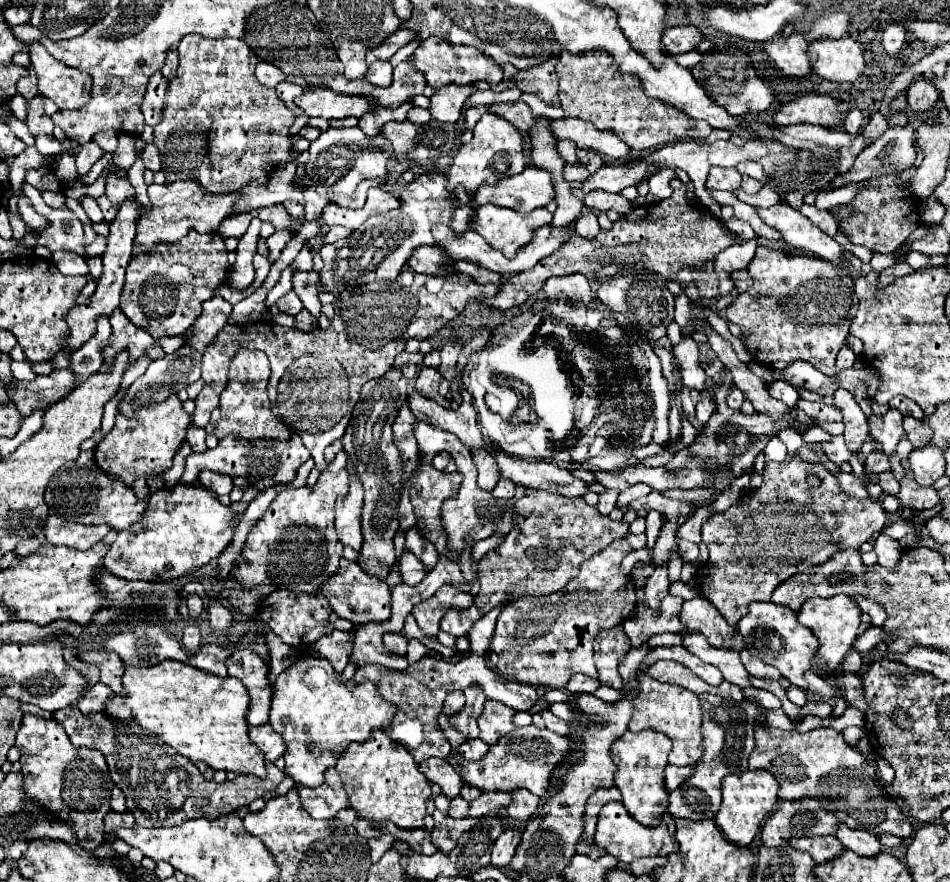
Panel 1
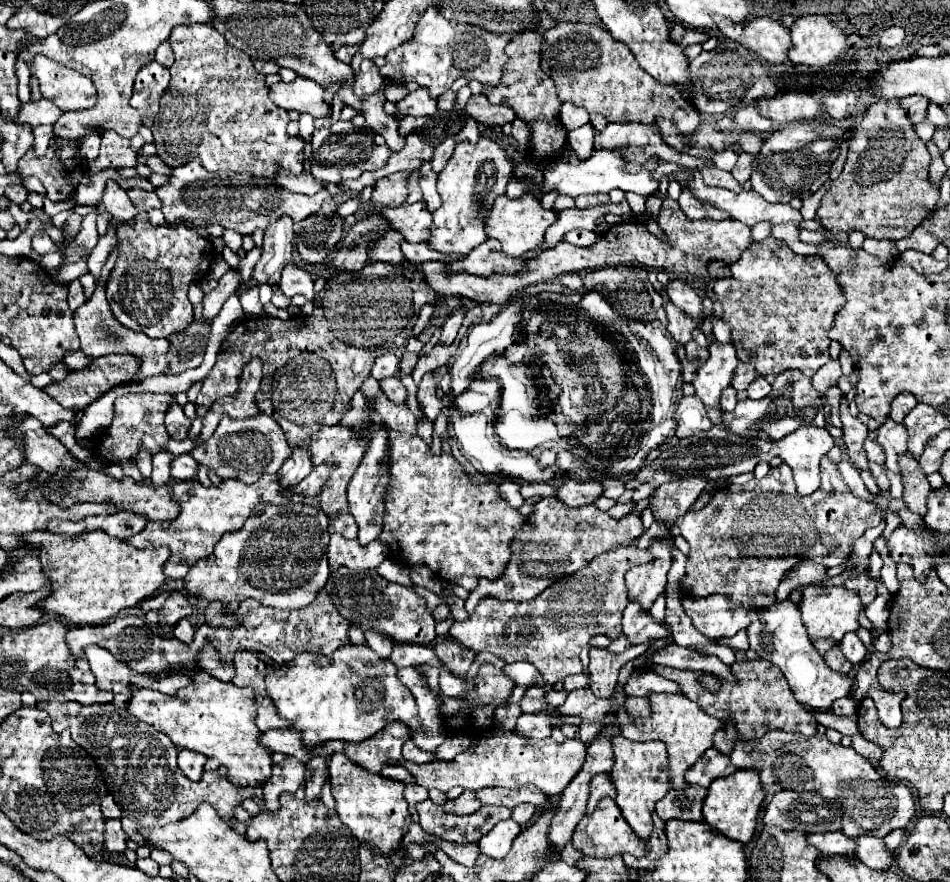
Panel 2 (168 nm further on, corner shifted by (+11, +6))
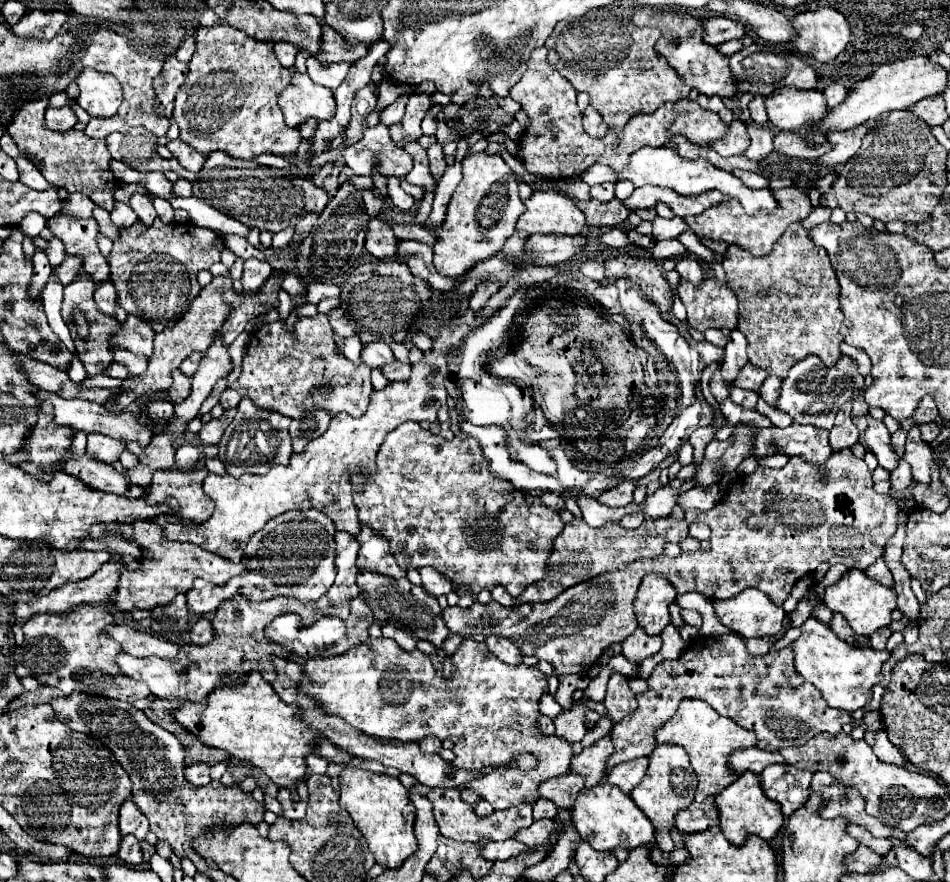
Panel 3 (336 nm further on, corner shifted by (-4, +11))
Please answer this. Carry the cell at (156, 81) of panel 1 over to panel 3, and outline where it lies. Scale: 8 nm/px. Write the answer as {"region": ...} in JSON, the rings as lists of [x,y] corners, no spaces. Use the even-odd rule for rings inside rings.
{"region":[[[169,56],[163,64],[163,70],[153,80],[155,90],[155,114],[171,118],[175,94],[187,76],[187,64],[179,62],[175,56]]]}

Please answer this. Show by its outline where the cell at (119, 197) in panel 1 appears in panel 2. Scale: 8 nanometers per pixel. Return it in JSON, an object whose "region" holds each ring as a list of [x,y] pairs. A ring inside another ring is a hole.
{"region":[[[108,181],[106,189],[104,189],[104,197],[102,197],[102,205],[116,217],[116,221],[126,223],[130,219],[136,217],[136,207],[132,205],[132,201],[128,199],[126,191],[116,183],[116,181]]]}

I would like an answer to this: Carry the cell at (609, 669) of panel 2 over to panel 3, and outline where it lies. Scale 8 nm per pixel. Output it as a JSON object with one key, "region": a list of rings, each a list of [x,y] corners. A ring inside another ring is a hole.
{"region":[[[613,672],[607,684],[607,696],[605,696],[605,708],[607,708],[607,716],[615,722],[623,720],[623,716],[627,716],[629,712],[633,712],[637,708],[635,702],[635,694],[629,688],[629,678]]]}

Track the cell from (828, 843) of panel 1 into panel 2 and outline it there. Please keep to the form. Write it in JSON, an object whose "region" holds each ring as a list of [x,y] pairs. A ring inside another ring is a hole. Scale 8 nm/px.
{"region":[[[842,831],[808,835],[808,841],[824,855],[854,855],[856,851],[856,841],[846,837]]]}

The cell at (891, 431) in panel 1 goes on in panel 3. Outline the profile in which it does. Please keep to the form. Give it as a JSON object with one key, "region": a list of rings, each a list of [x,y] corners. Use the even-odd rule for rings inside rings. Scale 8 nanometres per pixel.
{"region":[[[917,426],[909,428],[909,432],[907,432],[907,444],[905,444],[903,458],[909,462],[915,482],[929,482],[931,480],[929,464],[933,460],[933,452],[931,452],[931,446],[921,440],[921,432]]]}

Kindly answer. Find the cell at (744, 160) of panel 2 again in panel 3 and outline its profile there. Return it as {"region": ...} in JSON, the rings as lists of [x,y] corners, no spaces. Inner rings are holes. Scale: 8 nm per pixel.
{"region":[[[747,126],[747,132],[749,132],[749,138],[751,138],[751,146],[747,148],[745,156],[749,160],[757,160],[759,162],[773,150],[775,132],[767,130],[767,128],[757,128],[757,126]]]}

